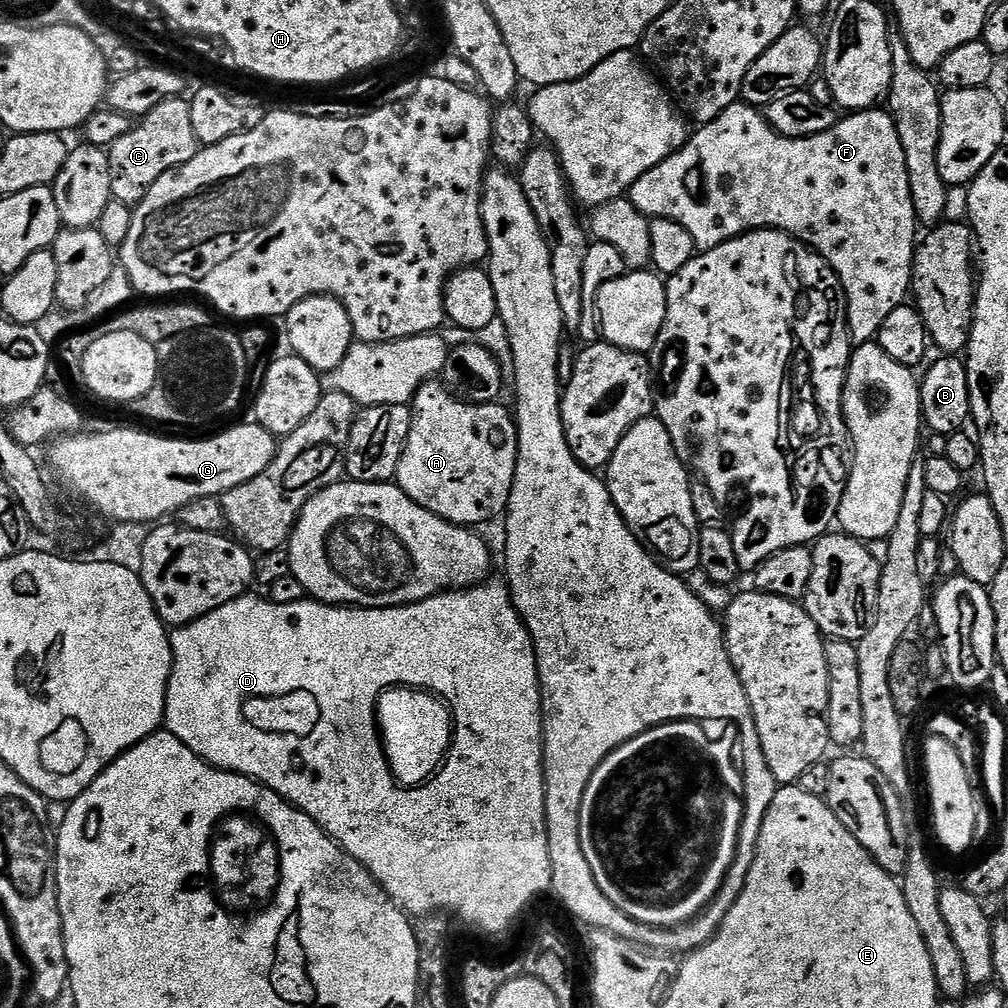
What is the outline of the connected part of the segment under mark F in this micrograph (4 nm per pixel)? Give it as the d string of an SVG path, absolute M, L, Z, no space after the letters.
M737 102L731 104L726 110L722 110L722 114L718 114L718 118L714 118L710 123L697 127L695 131L689 135L688 142L683 144L683 146L678 149L677 152L671 152L662 163L658 166L654 166L646 174L642 174L642 178L638 178L638 182L634 182L634 186L629 188L626 196L627 199L632 201L632 207L638 209L638 211L649 218L655 218L657 220L673 220L678 222L678 226L686 226L686 230L690 234L690 238L694 238L697 249L707 250L718 246L722 242L727 240L732 240L735 236L743 236L744 233L753 230L759 230L762 228L774 228L778 232L787 232L789 236L795 238L795 240L801 240L803 244L808 245L812 248L818 255L827 262L829 266L834 270L834 274L838 279L840 279L840 287L844 289L844 303L848 309L848 334L852 338L853 345L859 346L861 344L866 344L875 341L880 334L880 327L882 322L886 322L886 317L890 315L890 310L901 307L905 303L904 295L907 297L909 295L910 289L912 287L912 258L916 255L916 245L918 243L918 235L916 236L916 228L918 229L918 221L916 219L916 211L914 210L914 202L910 198L910 182L908 181L908 175L906 174L906 154L902 154L902 142L898 138L898 130L894 126L892 121L892 116L887 110L881 110L879 107L869 108L867 110L856 110L851 114L845 115L845 118L837 119L836 125L830 130L826 130L822 134L814 134L813 136L807 136L806 138L786 138L785 136L780 136L773 128L768 124L768 119L764 117L763 111L757 110L753 105L746 104L743 102Z

